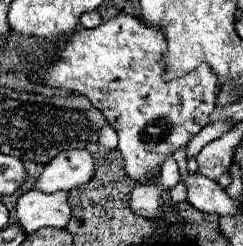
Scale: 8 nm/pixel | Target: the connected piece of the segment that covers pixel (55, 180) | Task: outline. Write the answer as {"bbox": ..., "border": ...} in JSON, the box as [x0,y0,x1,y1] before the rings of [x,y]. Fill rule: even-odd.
{"bbox":[35,149,93,193],"border":[[[87,149],[63,151],[45,165],[41,177],[35,181],[35,189],[43,193],[55,193],[61,189],[73,189],[87,183],[93,177],[93,157]]]}

